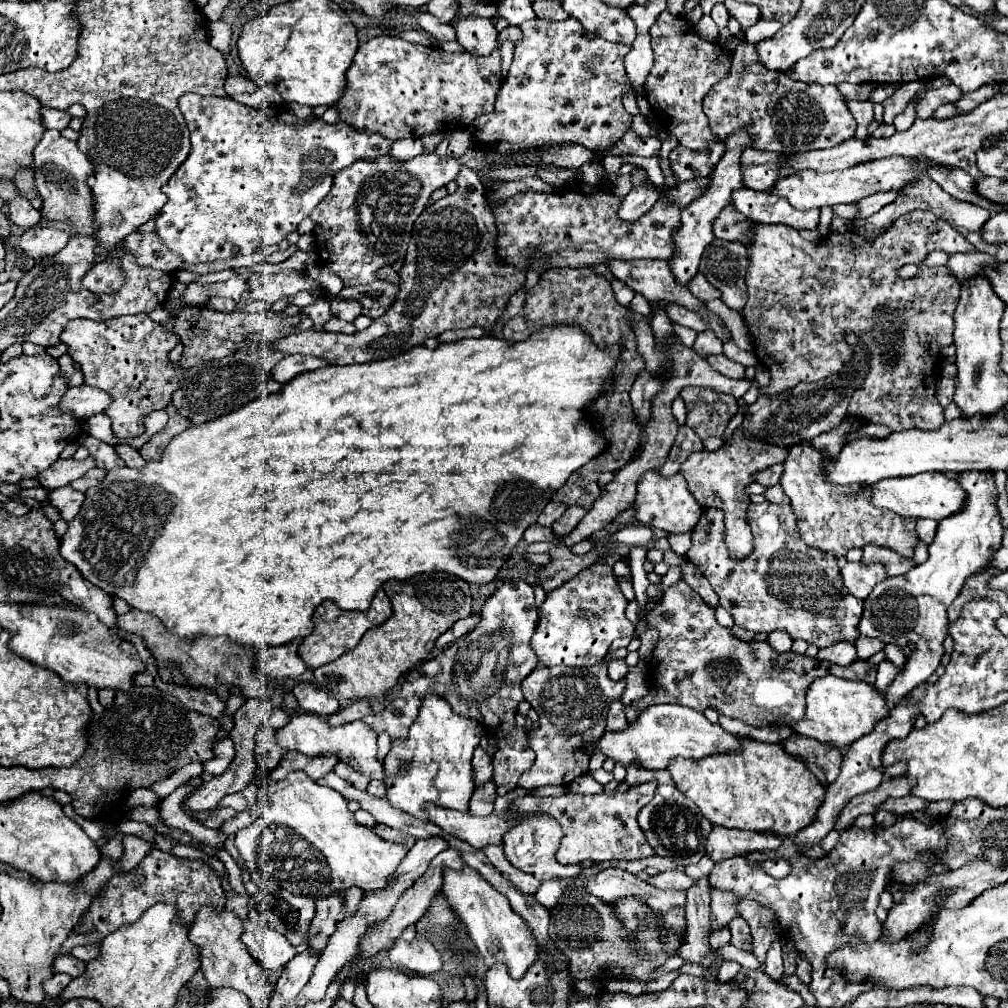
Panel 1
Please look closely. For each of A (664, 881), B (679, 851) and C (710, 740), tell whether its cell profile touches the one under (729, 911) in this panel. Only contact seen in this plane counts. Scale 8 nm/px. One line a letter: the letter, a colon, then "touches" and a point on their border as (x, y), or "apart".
A: apart
B: apart
C: apart

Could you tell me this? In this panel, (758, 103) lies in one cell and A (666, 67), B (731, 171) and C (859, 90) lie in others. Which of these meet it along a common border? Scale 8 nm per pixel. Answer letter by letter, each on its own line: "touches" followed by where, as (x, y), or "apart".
A: touches (703, 109)
B: touches (732, 132)
C: touches (840, 92)

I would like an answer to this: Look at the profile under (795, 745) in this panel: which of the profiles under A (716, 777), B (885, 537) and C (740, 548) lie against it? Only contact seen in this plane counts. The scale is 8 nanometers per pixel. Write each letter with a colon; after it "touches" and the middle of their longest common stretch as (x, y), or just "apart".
A: touches (786, 750)
B: apart
C: apart

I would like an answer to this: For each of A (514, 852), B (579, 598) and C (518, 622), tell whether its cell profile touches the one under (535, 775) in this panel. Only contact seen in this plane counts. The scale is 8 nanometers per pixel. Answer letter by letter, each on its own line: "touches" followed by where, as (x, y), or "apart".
A: apart
B: touches (571, 666)
C: touches (533, 752)

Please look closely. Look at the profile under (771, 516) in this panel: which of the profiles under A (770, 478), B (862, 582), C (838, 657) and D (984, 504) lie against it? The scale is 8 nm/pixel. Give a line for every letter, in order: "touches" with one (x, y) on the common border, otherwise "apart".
A: apart
B: touches (848, 588)
C: touches (837, 641)
D: touches (860, 617)

